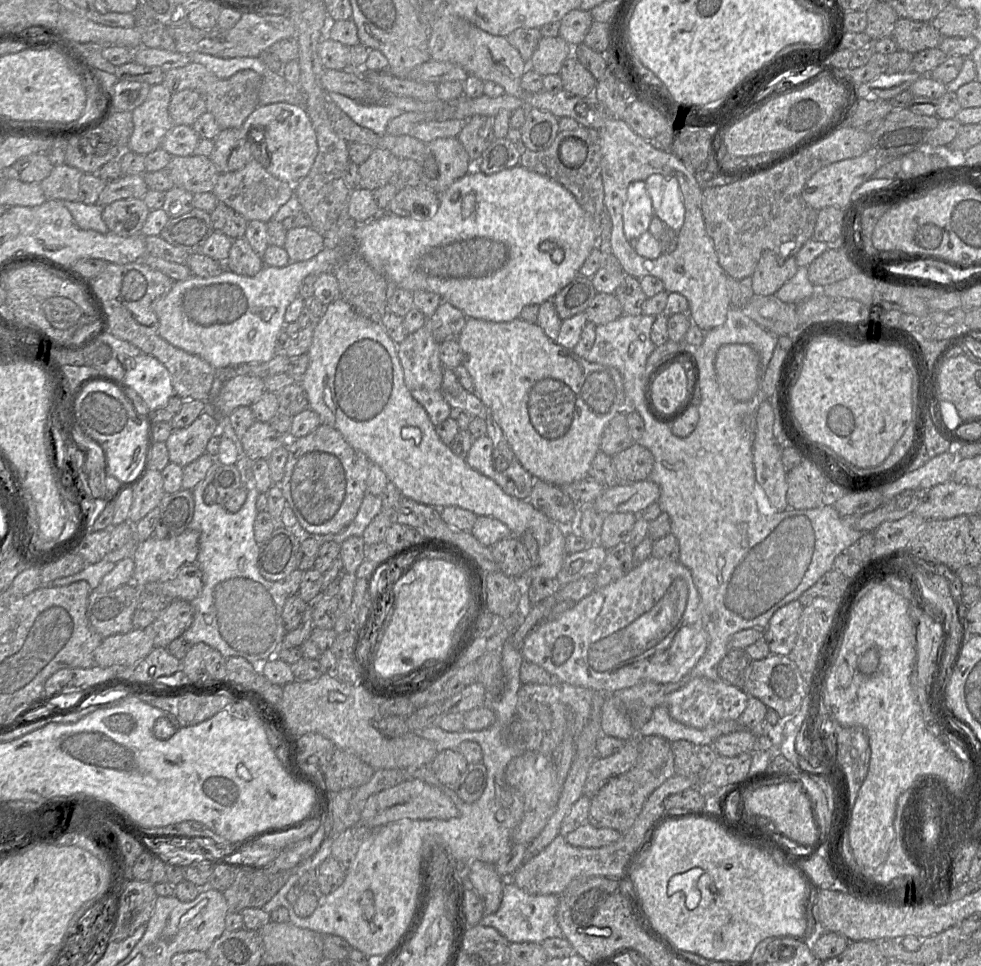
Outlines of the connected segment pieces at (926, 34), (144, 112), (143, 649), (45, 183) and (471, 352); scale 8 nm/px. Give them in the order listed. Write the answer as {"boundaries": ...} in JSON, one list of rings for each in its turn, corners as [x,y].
{"boundaries":[[[[899,18],[891,37],[898,48],[916,54],[922,50],[937,48],[943,39],[941,33],[930,22]]],[[[162,83],[151,85],[146,100],[140,106],[131,111],[133,132],[125,150],[147,155],[160,147],[162,139],[174,126],[170,120],[168,112],[171,97],[172,93]]],[[[150,628],[105,637],[94,651],[94,665],[134,667],[154,648]]],[[[67,164],[54,166],[50,174],[40,182],[46,200],[78,201],[79,182],[83,174]]],[[[520,317],[509,322],[490,322],[481,319],[467,318],[465,326],[457,336],[462,350],[462,365],[466,368],[474,384],[474,393],[480,398],[488,412],[502,429],[515,458],[533,478],[543,480],[558,487],[589,477],[591,463],[600,451],[600,441],[605,427],[619,412],[627,411],[623,378],[620,372],[610,366],[588,362],[573,350],[567,349],[551,340],[537,323],[528,323]]]]}

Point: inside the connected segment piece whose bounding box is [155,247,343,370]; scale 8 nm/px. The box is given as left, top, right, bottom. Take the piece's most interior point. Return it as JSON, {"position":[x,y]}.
{"position":[228,320]}

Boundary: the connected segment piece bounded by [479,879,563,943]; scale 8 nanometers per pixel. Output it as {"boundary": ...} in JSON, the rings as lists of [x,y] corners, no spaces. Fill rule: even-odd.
{"boundary":[[[504,879],[499,909],[490,915],[484,915],[479,924],[495,928],[509,943],[542,943],[547,938],[563,937],[556,919],[559,895],[533,895],[519,888],[510,879]]]}

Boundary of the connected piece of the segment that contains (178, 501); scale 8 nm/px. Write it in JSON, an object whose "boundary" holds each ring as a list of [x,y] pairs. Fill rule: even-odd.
{"boundary":[[[181,489],[175,493],[165,493],[159,502],[159,519],[152,537],[167,539],[188,529],[194,513],[192,490]]]}

